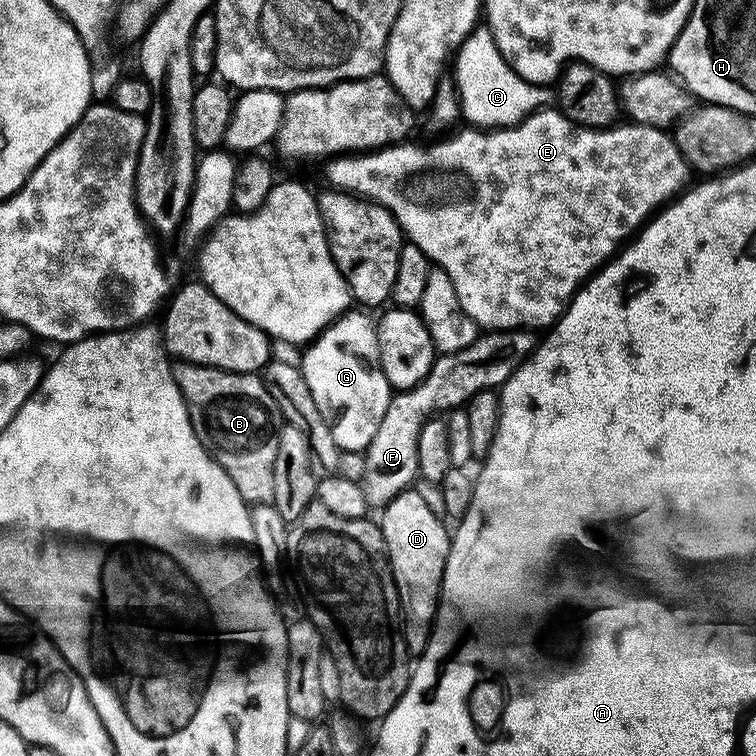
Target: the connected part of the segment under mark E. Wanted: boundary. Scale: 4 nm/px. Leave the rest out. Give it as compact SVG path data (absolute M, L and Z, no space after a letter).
M548 106L543 110L537 110L513 128L468 130L472 132L455 133L451 139L452 152L456 160L454 162L442 160L440 167L442 196L456 198L451 202L450 208L427 208L426 205L415 204L414 201L407 200L404 196L392 196L386 200L386 207L396 217L403 235L411 243L418 245L433 265L443 268L450 282L454 282L454 290L458 294L458 302L462 310L484 330L511 330L513 328L537 330L536 328L547 329L555 324L564 315L564 309L567 308L569 300L580 291L585 281L617 255L621 245L629 238L635 237L649 217L657 210L663 209L689 183L687 180L690 165L678 150L675 139L665 129L652 128L649 124L635 122L625 122L624 125L621 123L619 126L607 128L577 127L563 111L555 112L554 109L555 107Z

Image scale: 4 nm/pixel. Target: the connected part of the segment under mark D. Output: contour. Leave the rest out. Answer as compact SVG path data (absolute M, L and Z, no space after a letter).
M416 491L400 492L398 498L383 508L384 520L379 521L386 538L388 561L392 563L392 577L400 595L404 641L412 654L423 652L428 644L436 609L440 607L440 587L444 581L450 543L449 529L444 529L435 510L428 505L427 498Z

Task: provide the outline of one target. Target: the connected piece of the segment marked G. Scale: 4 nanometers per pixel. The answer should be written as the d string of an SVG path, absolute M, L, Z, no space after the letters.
M345 314L332 321L310 346L303 349L304 364L302 371L310 386L310 394L314 394L314 402L318 402L318 410L323 416L330 417L334 442L341 453L363 453L370 446L374 434L378 434L378 426L386 414L386 406L394 395L394 389L389 386L386 374L379 366L378 338L376 324L368 316L352 316Z

